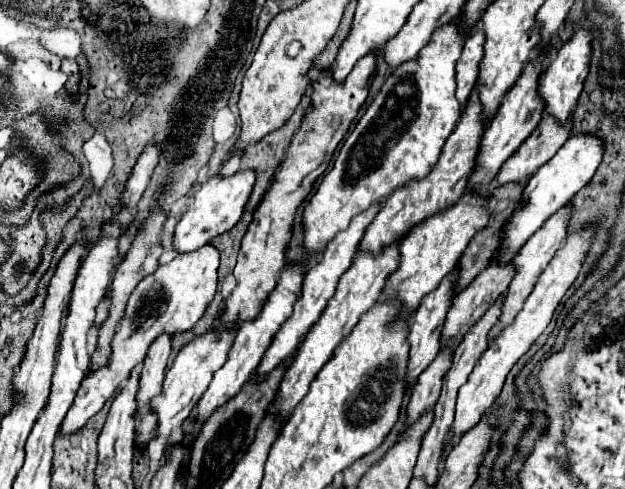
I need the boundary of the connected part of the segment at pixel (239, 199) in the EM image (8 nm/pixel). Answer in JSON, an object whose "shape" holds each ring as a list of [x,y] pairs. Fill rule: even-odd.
{"shape":[[[252,169],[248,171],[238,171],[230,177],[224,175],[214,175],[210,177],[200,191],[194,195],[192,205],[188,207],[188,211],[182,215],[182,219],[176,225],[176,233],[174,233],[174,249],[176,253],[190,253],[200,249],[202,245],[210,243],[214,237],[226,233],[228,229],[232,229],[244,211],[244,205],[248,203],[248,197],[252,193],[256,181],[256,173]]]}

